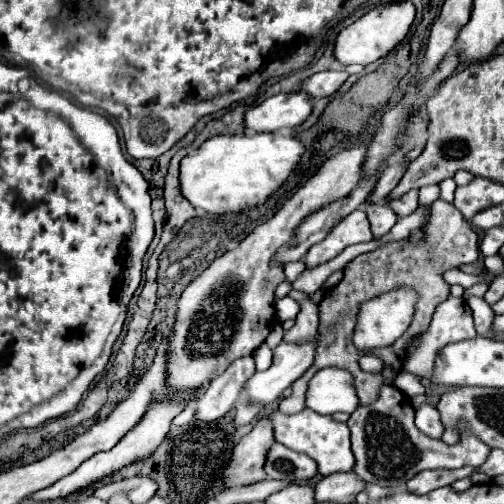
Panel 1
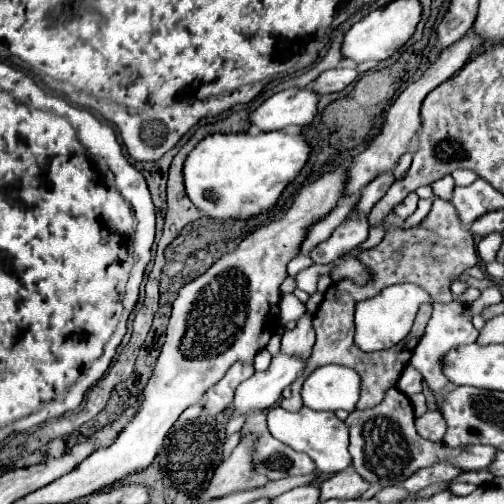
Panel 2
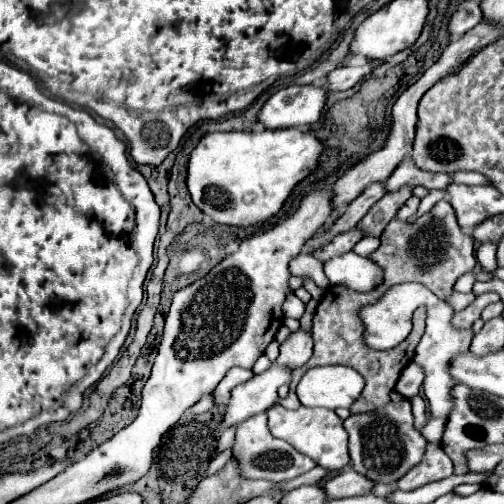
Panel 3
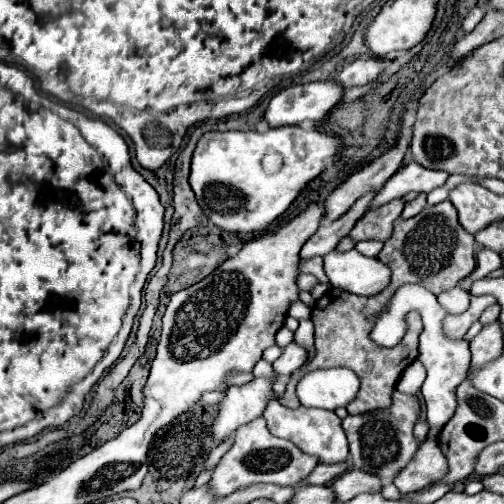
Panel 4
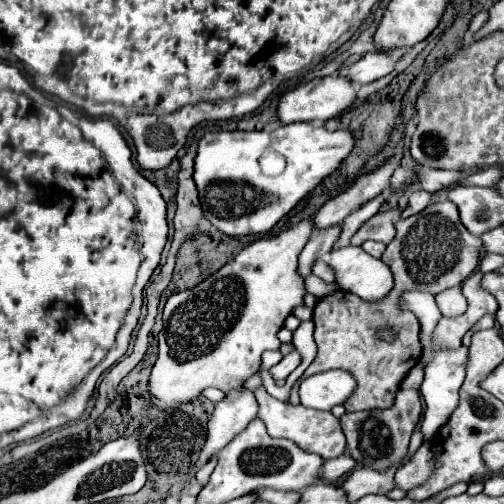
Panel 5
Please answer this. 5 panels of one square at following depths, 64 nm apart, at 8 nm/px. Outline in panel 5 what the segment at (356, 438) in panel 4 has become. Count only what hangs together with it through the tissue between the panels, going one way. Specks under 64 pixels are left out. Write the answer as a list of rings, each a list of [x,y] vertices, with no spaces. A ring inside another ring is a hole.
[[[410,388],[410,390],[400,390],[396,396],[396,402],[390,410],[362,410],[362,412],[344,412],[340,416],[340,424],[342,430],[346,434],[346,448],[350,452],[350,456],[366,468],[374,468],[374,470],[386,470],[388,466],[396,464],[398,460],[402,460],[402,456],[408,450],[408,442],[410,442],[410,434],[416,428],[416,424],[420,421],[422,413],[421,396],[418,388]]]

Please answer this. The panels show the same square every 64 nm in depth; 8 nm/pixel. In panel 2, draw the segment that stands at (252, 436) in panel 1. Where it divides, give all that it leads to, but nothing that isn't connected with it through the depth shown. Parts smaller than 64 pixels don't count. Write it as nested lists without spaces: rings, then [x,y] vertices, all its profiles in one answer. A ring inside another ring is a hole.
[[[246,436],[232,452],[228,460],[224,460],[216,470],[214,476],[208,482],[208,488],[200,494],[202,500],[214,500],[228,496],[232,492],[242,492],[242,490],[252,490],[252,488],[262,488],[268,478],[258,476],[252,466],[252,436]]]

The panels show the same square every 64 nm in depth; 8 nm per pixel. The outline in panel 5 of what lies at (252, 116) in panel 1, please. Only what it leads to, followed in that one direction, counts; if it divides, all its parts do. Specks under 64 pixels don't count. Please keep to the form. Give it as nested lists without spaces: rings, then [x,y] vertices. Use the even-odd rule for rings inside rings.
[[[324,76],[324,78],[314,78],[304,86],[298,86],[296,90],[286,92],[280,98],[278,104],[278,118],[288,124],[288,122],[312,122],[312,120],[332,120],[344,114],[346,110],[354,108],[356,104],[356,86],[344,78],[344,76]]]

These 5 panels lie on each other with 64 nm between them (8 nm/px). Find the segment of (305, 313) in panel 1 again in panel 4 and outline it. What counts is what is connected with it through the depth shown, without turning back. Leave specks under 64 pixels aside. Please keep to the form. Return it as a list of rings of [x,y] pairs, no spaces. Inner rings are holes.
[[[290,342],[290,344],[284,348],[282,356],[272,364],[274,374],[276,374],[276,376],[290,376],[294,370],[298,370],[298,368],[306,362],[306,356],[308,356],[308,354],[306,354],[304,348],[300,348],[298,344]]]

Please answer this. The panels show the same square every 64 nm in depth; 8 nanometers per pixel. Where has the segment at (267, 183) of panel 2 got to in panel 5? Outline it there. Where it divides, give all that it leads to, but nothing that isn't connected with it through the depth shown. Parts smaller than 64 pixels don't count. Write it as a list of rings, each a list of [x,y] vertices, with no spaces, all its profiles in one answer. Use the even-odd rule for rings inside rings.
[[[296,122],[284,124],[276,130],[258,132],[208,132],[198,144],[194,182],[198,186],[200,202],[206,220],[228,236],[264,234],[270,232],[280,218],[284,218],[306,194],[310,194],[324,178],[340,168],[354,148],[354,134],[350,130],[328,130],[324,124]]]

